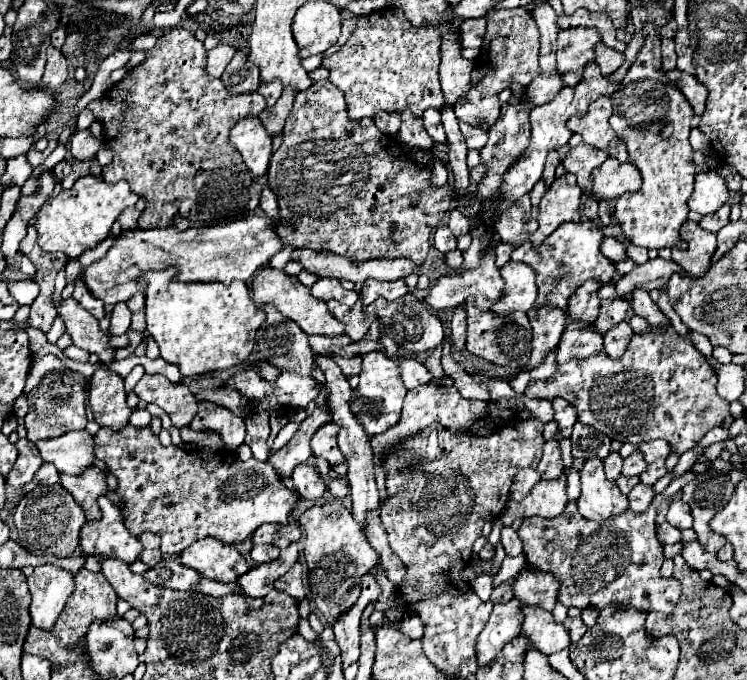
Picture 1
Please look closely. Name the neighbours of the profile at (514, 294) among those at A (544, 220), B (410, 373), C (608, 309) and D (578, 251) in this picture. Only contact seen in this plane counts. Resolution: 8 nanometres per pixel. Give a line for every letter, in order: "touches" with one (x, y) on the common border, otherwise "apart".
A: apart
B: apart
C: apart
D: touches (536, 277)

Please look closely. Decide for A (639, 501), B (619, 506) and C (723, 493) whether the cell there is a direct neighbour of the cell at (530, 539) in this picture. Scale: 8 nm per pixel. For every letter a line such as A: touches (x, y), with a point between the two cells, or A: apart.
A: touches (645, 510)
B: touches (603, 519)
C: touches (688, 483)

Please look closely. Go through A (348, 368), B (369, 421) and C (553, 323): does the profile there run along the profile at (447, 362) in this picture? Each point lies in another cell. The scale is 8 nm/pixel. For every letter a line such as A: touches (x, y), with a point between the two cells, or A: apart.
A: apart
B: apart
C: apart

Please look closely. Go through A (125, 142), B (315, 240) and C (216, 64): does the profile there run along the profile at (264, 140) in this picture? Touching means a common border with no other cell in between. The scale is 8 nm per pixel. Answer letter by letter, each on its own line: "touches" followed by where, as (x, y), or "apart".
A: touches (239, 151)
B: touches (269, 164)
C: apart

